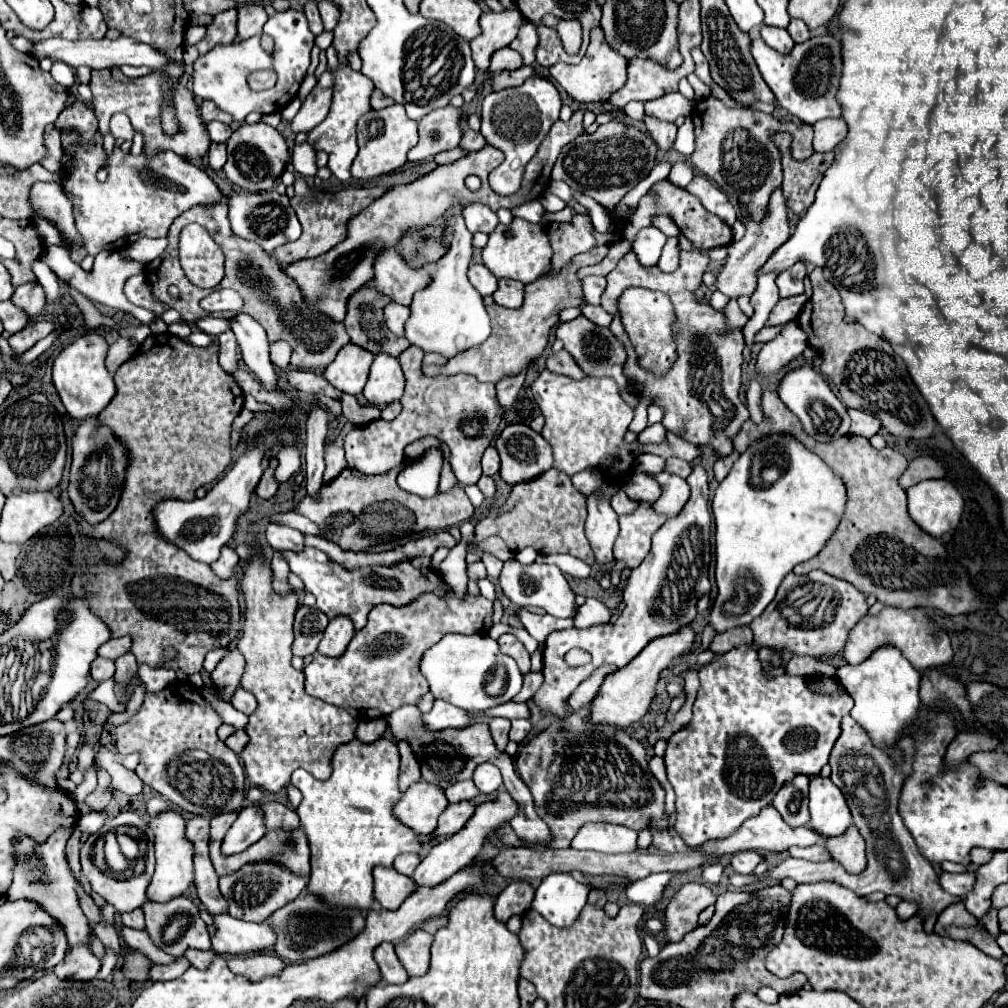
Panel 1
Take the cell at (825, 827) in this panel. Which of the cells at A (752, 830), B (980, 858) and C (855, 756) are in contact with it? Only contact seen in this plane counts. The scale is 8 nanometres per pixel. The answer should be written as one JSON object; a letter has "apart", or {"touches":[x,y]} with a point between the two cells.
{"A":{"touches":[816,831]},"B":"apart","C":{"touches":[844,798]}}

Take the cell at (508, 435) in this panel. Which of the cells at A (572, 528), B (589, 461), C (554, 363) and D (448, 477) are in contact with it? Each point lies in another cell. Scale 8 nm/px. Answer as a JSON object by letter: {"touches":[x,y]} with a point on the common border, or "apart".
{"A":{"touches":[532,478]},"B":{"touches":[550,447]},"C":"apart","D":"apart"}

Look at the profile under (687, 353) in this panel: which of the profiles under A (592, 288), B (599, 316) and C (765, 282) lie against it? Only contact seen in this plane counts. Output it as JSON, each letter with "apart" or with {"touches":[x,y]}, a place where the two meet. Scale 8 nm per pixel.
{"A":{"touches":[603,291]},"B":{"touches":[608,313]},"C":{"touches":[743,339]}}

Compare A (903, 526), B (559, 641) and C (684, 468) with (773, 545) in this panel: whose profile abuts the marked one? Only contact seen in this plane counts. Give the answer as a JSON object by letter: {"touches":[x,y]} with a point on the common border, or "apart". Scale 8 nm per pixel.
{"A":{"touches":[828,467]},"B":{"touches":[711,514]},"C":"apart"}

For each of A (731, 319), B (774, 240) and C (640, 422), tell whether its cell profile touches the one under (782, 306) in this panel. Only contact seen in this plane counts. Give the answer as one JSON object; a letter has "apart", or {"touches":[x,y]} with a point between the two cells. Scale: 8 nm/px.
{"A":"apart","B":"apart","C":"apart"}

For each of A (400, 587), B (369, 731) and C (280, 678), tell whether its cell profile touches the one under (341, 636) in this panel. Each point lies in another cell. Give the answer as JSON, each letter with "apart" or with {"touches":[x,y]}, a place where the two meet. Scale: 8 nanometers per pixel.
{"A":{"touches":[347,616]},"B":"apart","C":"apart"}

